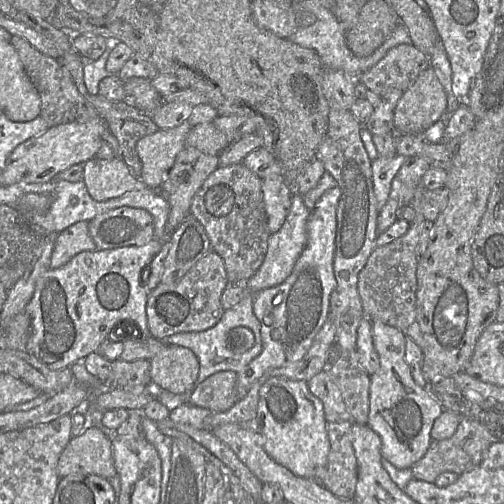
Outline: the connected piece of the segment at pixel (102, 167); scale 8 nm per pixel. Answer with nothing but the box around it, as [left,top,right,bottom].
[83,157,146,201]

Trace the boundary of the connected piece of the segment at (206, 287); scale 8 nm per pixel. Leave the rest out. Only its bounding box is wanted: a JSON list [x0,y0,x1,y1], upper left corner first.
[146,250,229,340]

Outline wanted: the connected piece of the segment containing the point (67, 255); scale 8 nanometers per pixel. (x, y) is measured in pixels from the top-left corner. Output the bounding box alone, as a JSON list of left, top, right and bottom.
[50,222,96,269]

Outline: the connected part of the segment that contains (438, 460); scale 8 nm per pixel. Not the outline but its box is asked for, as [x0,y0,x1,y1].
[411,418,498,483]

